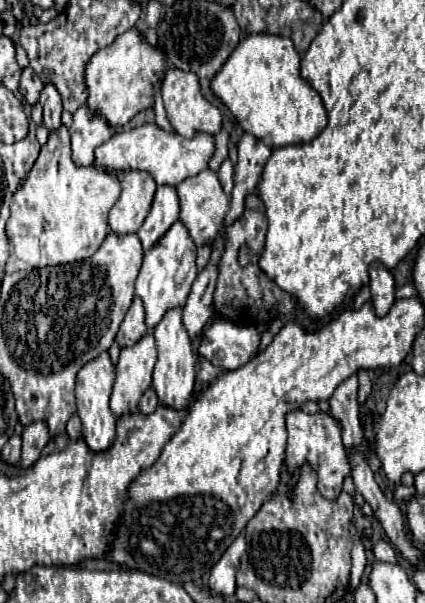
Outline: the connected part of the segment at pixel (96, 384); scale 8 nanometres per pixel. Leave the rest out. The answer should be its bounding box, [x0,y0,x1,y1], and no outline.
[75,352,115,452]

